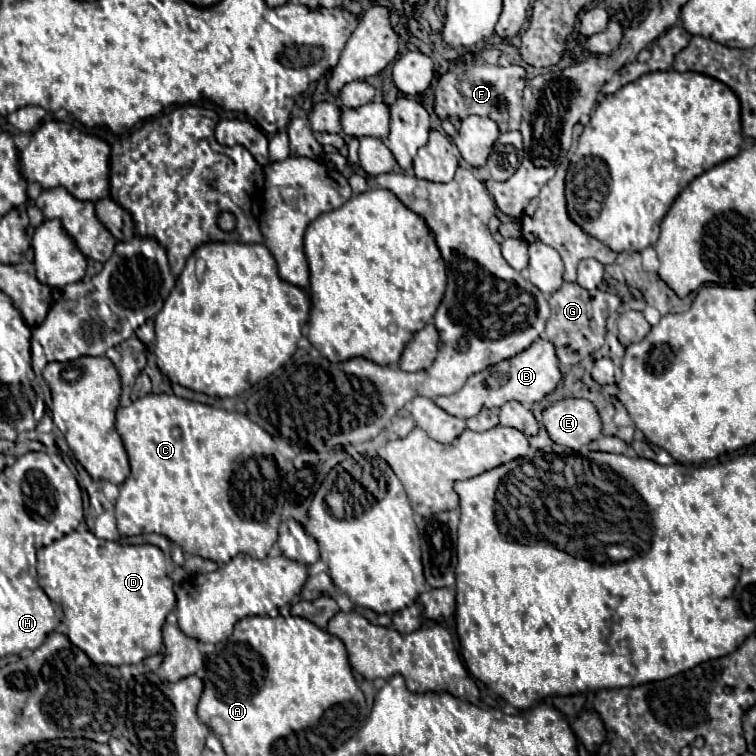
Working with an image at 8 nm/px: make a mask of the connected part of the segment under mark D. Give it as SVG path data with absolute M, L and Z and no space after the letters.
M72 531L37 552L38 585L64 611L68 639L98 665L140 663L162 649L162 625L174 609L176 596L171 574L174 564L168 553L156 545L120 545L102 541L90 531Z

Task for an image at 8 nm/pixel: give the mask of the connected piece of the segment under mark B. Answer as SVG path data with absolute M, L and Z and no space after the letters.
M538 337L522 353L518 353L510 359L504 359L480 373L470 375L466 385L458 393L452 393L448 397L438 397L436 405L440 405L444 411L452 413L454 417L468 419L468 417L474 417L476 413L480 413L482 407L494 409L494 407L502 407L508 401L520 401L522 405L536 403L536 401L544 399L548 393L552 393L556 389L556 385L560 383L560 379L562 379L562 375L558 369L558 357L556 357L554 343L544 337Z

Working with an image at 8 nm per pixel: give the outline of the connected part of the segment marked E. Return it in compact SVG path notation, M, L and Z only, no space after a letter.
M562 399L544 409L544 427L550 439L572 451L598 439L602 421L596 407L586 399Z

